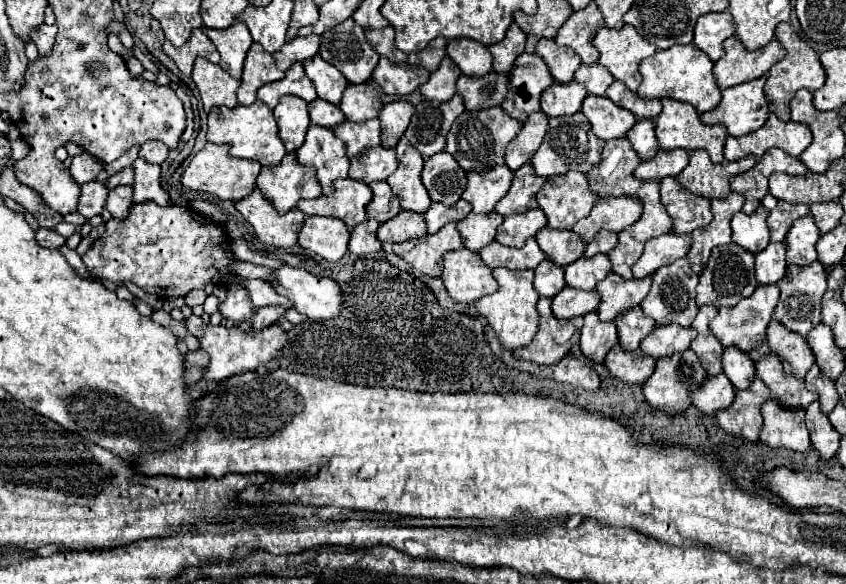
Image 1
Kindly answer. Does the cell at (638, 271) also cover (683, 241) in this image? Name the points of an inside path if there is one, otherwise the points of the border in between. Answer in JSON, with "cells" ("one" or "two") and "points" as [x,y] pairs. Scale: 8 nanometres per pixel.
{"cells":"one","points":[[661,255]]}

